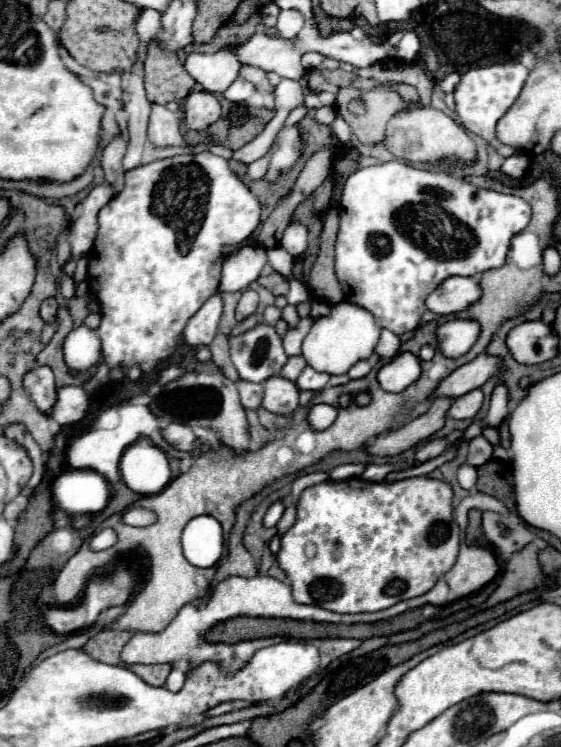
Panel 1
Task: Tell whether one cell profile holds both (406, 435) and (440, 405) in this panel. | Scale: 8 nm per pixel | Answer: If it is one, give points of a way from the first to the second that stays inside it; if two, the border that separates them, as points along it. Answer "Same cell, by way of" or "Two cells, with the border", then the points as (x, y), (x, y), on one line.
Same cell, by way of (426, 426)

